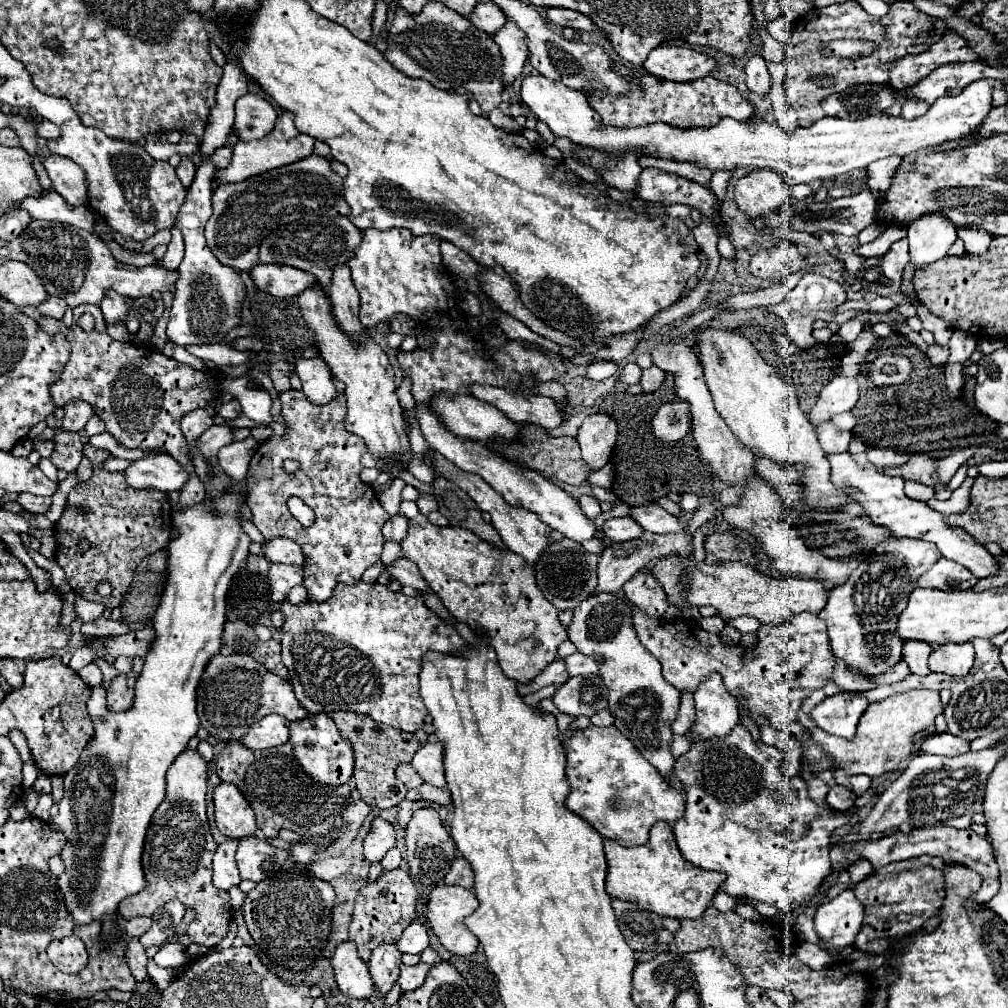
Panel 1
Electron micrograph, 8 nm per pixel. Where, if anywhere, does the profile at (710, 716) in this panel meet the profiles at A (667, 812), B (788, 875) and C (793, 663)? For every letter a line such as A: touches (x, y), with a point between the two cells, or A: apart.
A: apart
B: touches (716, 737)
C: touches (722, 684)

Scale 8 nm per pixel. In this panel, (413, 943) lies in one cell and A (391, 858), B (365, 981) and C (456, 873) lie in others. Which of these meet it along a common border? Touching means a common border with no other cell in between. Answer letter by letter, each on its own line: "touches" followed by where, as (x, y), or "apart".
A: apart
B: apart
C: apart

